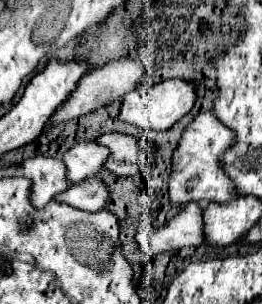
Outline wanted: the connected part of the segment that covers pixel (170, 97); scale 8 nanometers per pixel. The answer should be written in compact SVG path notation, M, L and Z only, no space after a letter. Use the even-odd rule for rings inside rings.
M166 79L156 85L140 85L134 91L130 91L124 97L122 109L120 109L120 119L126 123L132 123L144 131L154 129L154 131L164 131L172 127L176 121L180 121L196 103L196 85L192 81L184 79Z

